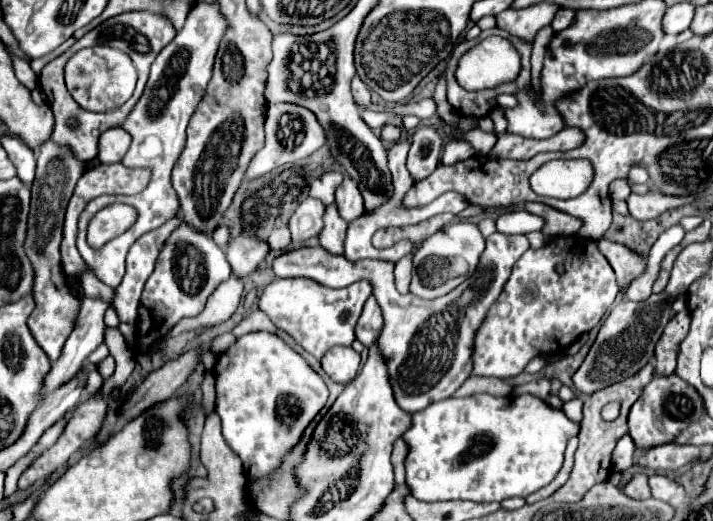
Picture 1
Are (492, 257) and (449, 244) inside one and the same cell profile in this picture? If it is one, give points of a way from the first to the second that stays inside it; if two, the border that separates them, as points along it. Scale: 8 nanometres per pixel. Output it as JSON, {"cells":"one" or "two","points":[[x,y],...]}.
{"cells":"two","points":[[437,298],[446,296],[475,273],[486,248],[486,239]]}

